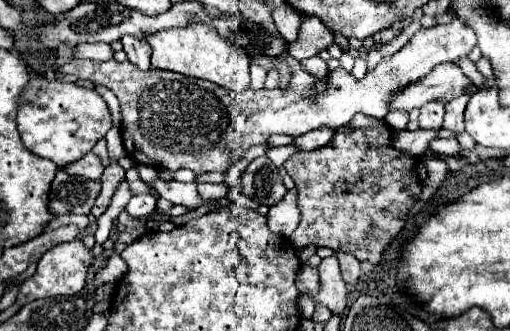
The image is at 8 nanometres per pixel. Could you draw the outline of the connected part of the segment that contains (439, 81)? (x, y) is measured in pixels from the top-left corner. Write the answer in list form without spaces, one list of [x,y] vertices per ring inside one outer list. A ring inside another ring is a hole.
[[[440,64],[418,82],[412,82],[410,86],[394,94],[388,102],[388,110],[410,112],[414,108],[422,108],[430,100],[450,102],[464,94],[468,86],[472,86],[472,82],[462,74],[460,66]]]

